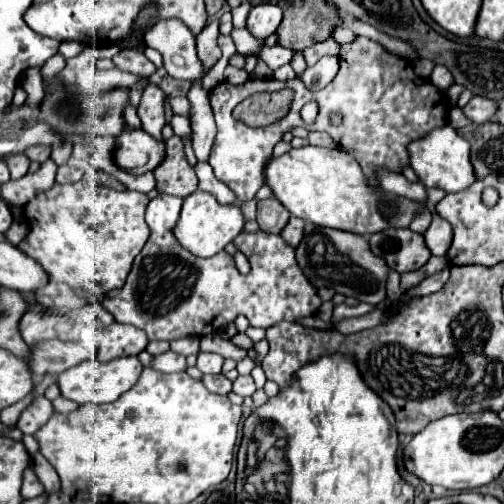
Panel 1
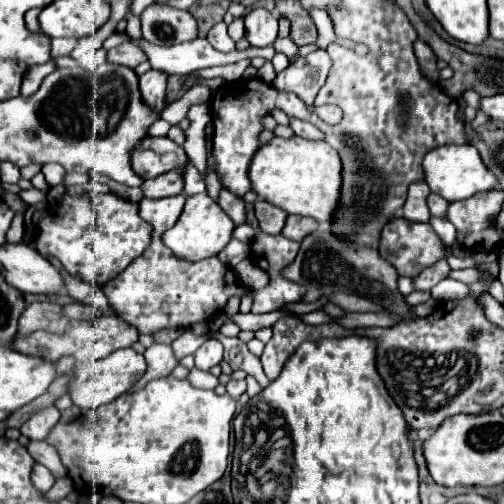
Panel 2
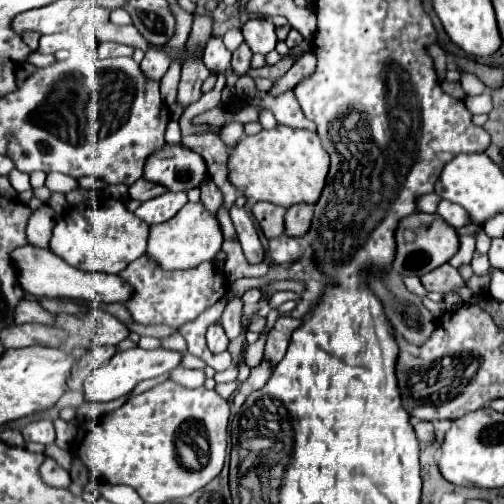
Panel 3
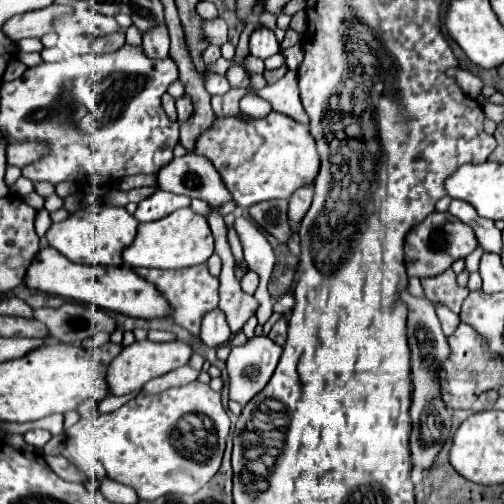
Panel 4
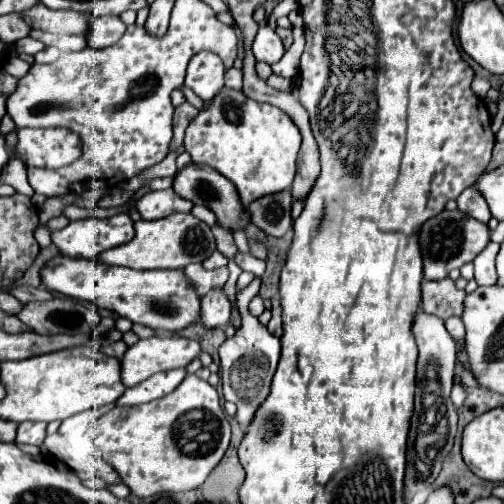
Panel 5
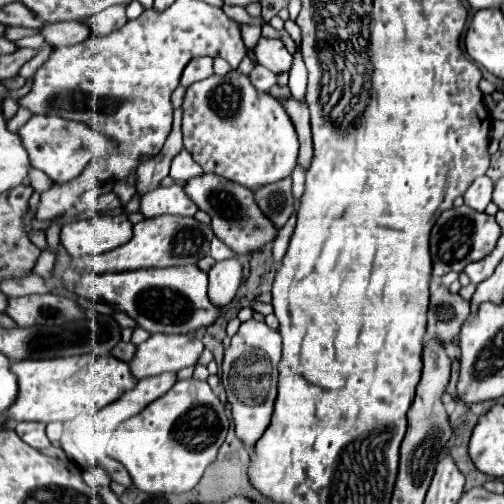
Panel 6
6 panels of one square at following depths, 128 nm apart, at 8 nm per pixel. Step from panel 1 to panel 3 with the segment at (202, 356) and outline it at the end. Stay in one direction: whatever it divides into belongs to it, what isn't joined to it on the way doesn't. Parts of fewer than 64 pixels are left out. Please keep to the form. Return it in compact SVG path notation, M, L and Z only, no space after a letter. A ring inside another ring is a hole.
M212 324L212 326L208 328L208 332L206 332L206 342L208 342L208 350L210 350L212 354L224 352L224 350L228 348L228 338L226 338L222 326L218 326L218 324Z

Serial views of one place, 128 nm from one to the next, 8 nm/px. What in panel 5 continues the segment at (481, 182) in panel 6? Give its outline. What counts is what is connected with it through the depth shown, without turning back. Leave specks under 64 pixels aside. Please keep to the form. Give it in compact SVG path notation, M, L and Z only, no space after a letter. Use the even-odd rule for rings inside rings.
M466 188L460 196L458 196L458 210L480 220L482 224L488 224L488 220L492 218L490 216L490 210L488 210L488 204L486 200L482 198L480 192L476 192L474 188Z

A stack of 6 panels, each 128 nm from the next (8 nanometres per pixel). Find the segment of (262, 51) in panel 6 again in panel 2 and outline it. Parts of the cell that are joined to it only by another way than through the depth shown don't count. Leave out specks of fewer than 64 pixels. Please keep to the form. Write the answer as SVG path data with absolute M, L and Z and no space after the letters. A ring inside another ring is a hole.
M256 8L246 14L246 40L252 46L272 46L278 36L278 16L266 8Z

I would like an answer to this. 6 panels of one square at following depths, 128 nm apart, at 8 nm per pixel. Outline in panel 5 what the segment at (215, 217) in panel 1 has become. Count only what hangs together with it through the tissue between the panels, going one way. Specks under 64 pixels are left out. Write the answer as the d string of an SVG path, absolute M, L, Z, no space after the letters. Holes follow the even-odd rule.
M176 212L160 220L138 220L136 236L112 250L106 250L100 260L114 266L128 266L134 270L180 270L192 262L204 262L216 250L216 240L208 224L190 212Z

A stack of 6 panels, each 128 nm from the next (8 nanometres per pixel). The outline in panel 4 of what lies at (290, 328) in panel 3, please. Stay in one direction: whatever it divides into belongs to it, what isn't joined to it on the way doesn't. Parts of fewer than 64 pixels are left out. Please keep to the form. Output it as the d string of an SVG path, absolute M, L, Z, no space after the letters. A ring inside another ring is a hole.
M280 318L280 320L272 326L268 338L270 338L272 342L276 342L276 344L282 346L282 344L286 342L286 332L288 332L288 318Z

